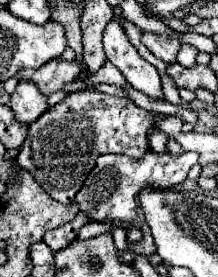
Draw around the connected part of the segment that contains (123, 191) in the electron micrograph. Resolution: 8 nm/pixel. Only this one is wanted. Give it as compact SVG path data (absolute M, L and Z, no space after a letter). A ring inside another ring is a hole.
M148 151L144 157L140 159L132 159L126 155L102 155L96 161L96 167L90 171L90 175L84 181L84 187L78 191L76 195L76 205L80 207L82 213L88 213L90 221L132 221L136 217L136 193L140 193L140 189L144 185L150 185L154 189L174 189L178 187L188 171L198 163L198 153L194 151L186 151L180 157L174 157L170 153L158 155L154 151Z

